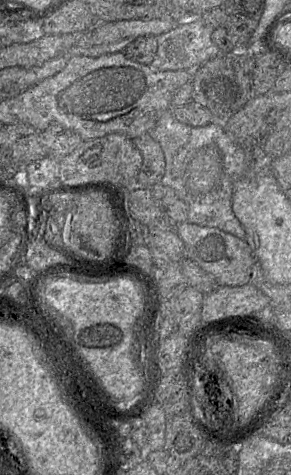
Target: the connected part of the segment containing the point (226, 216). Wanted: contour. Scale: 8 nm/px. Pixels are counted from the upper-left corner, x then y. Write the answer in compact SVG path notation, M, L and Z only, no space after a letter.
M172 110L161 116L149 134L159 143L165 157L165 173L160 183L172 188L186 203L187 222L218 228L240 239L246 239L245 230L232 211L232 194L237 181L251 178L255 174L256 156L260 150L243 149L226 131L223 121L214 120L205 126L193 127L176 120Z

